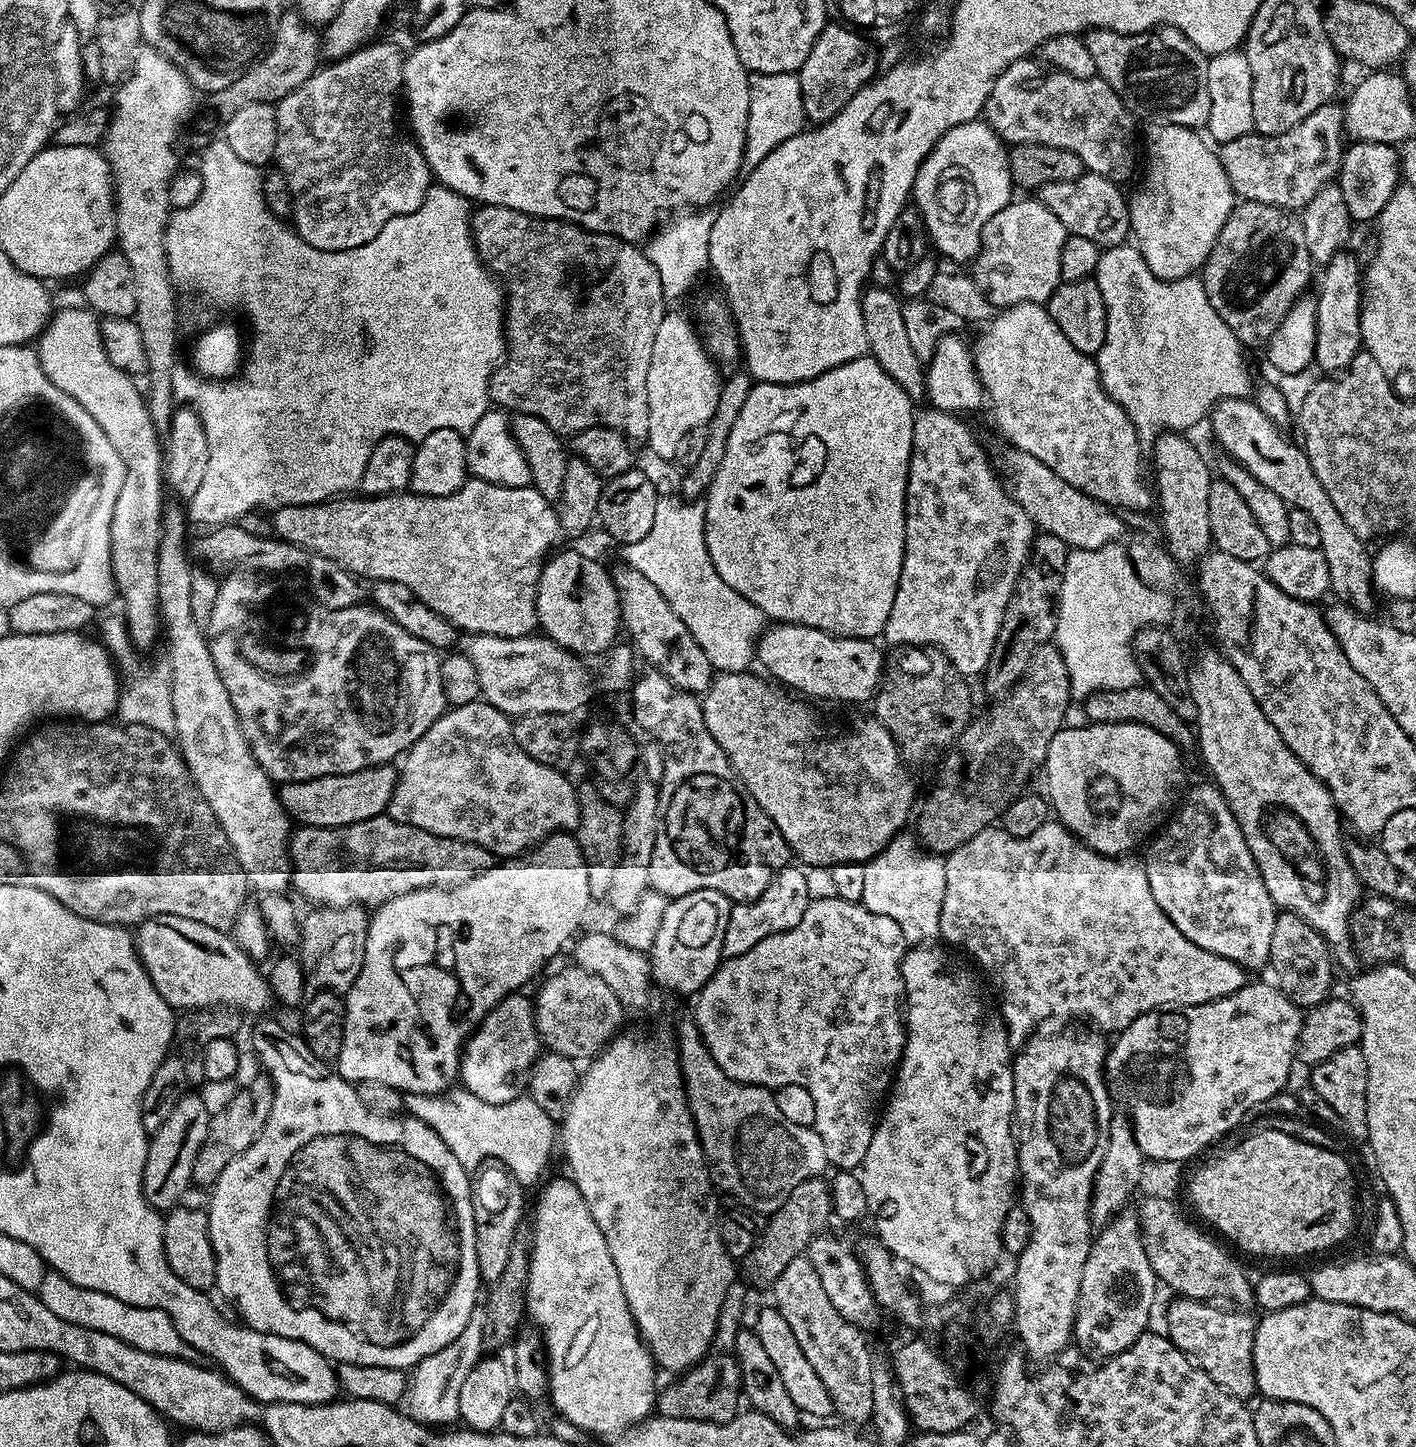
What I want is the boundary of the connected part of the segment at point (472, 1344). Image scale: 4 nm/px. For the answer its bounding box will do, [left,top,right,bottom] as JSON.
[406,1306,486,1426]

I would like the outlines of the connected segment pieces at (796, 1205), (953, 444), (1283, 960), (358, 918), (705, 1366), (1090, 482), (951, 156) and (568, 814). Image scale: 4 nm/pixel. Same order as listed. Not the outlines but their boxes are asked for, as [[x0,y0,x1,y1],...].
[[739,1176,833,1289],[882,406,1038,677],[1268,911,1332,1010],[298,904,369,994],[655,1354,742,1422],[972,303,1154,512],[911,118,1014,265],[387,698,580,858]]

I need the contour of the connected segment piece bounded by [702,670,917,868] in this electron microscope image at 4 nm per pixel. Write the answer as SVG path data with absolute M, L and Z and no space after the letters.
M748 670L743 672L722 672L713 679L707 692L703 693L702 696L706 730L710 730L710 734L714 734L714 742L718 742L718 746L722 746L726 758L732 763L732 769L740 775L740 780L746 786L746 790L750 790L754 802L758 802L758 806L762 806L762 810L774 822L774 826L778 826L782 838L786 838L791 855L795 859L797 856L801 860L797 860L801 865L808 868L831 868L834 864L867 864L895 836L901 835L905 831L904 823L907 822L908 815L910 815L910 820L914 812L914 805L917 803L916 784L912 781L911 774L908 773L910 771L909 765L902 759L900 747L896 745L896 739L890 734L890 730L886 730L886 726L880 724L879 720L875 718L856 720L853 722L852 728L844 728L841 732L835 732L830 725L823 724L816 717L816 712L811 708L811 706L813 707L811 703L781 690L775 683L769 682L767 679L764 679L765 681L759 680L758 677L751 676L750 673L751 671Z

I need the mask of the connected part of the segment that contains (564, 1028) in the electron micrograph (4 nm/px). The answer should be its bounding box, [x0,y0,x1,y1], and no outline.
[534,966,626,1062]

